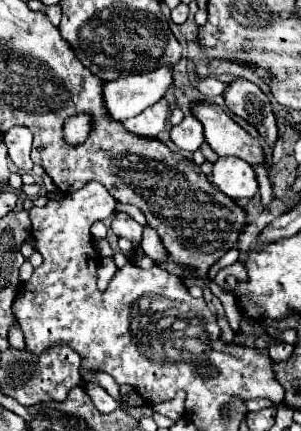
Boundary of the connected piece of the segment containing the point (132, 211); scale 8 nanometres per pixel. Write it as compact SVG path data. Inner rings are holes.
M118 203L116 205L116 211L118 213L128 213L132 219L136 219L140 225L146 225L146 217L144 217L144 213L140 211L140 209L136 209L136 207L132 207L132 205L122 205L122 203Z

